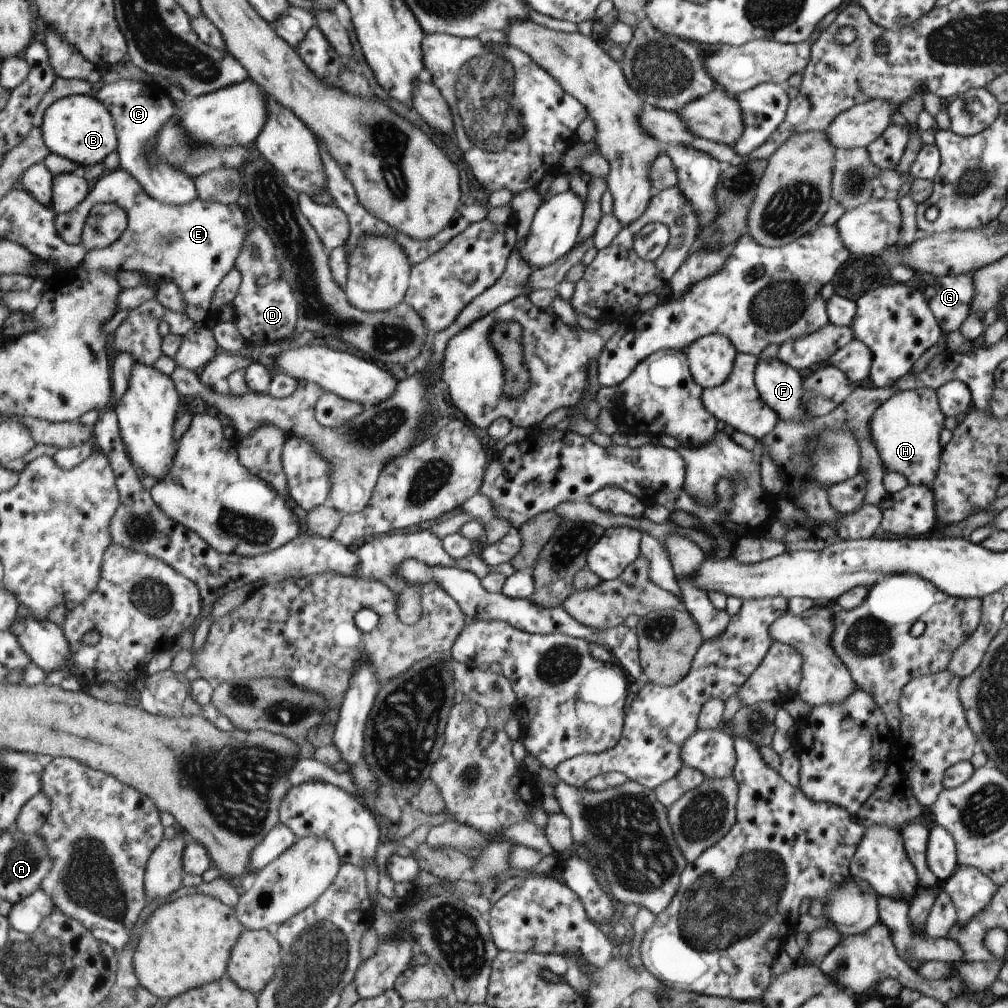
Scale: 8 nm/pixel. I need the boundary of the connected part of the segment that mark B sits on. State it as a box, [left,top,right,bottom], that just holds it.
[41,95,118,167]

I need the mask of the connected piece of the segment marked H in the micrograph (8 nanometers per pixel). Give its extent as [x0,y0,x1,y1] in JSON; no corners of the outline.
[870,387,943,487]

